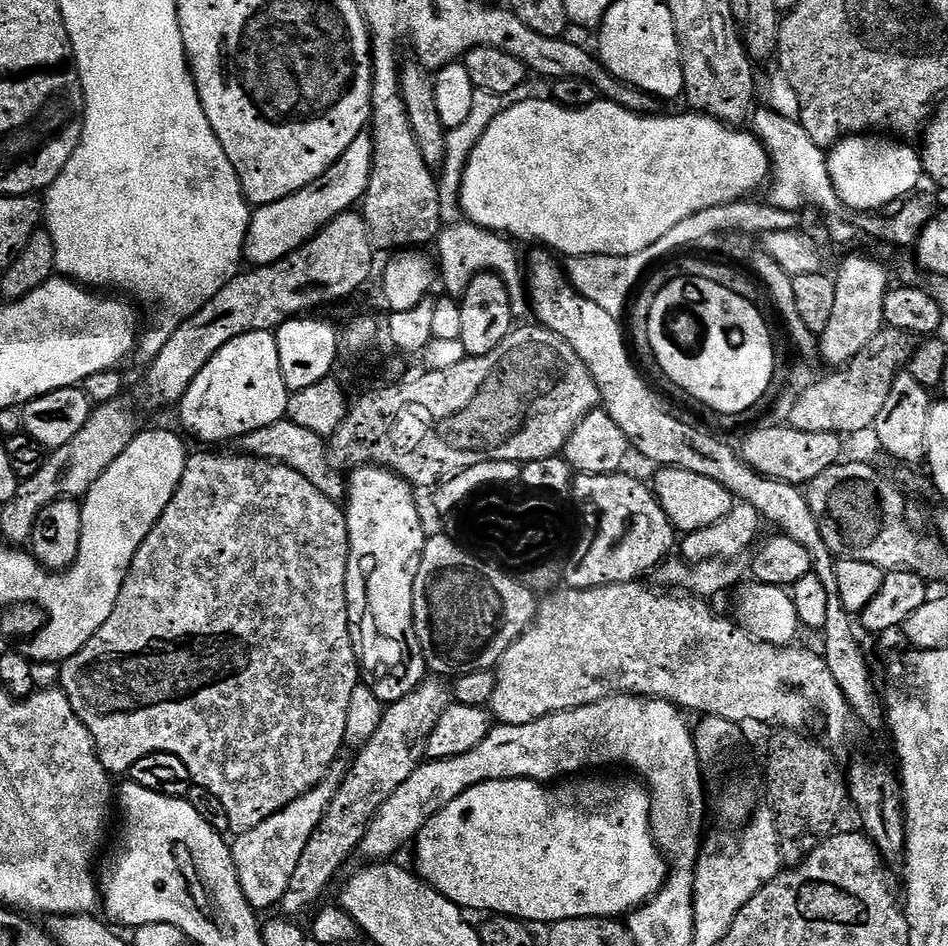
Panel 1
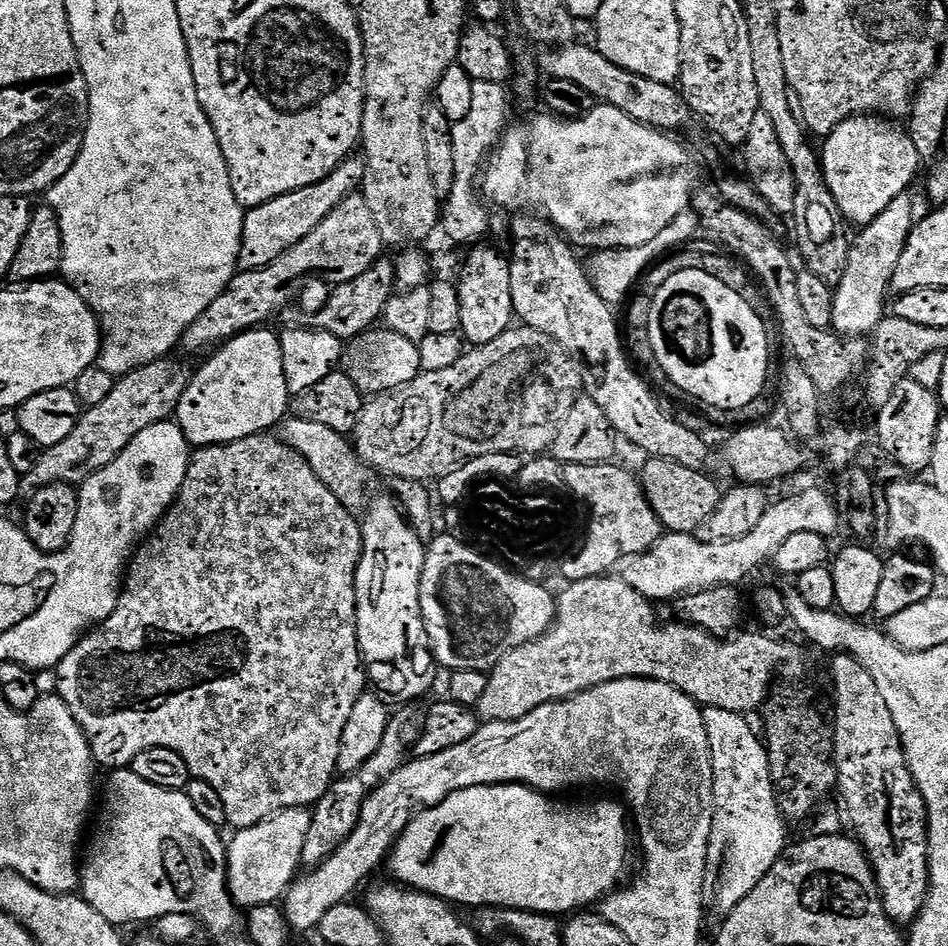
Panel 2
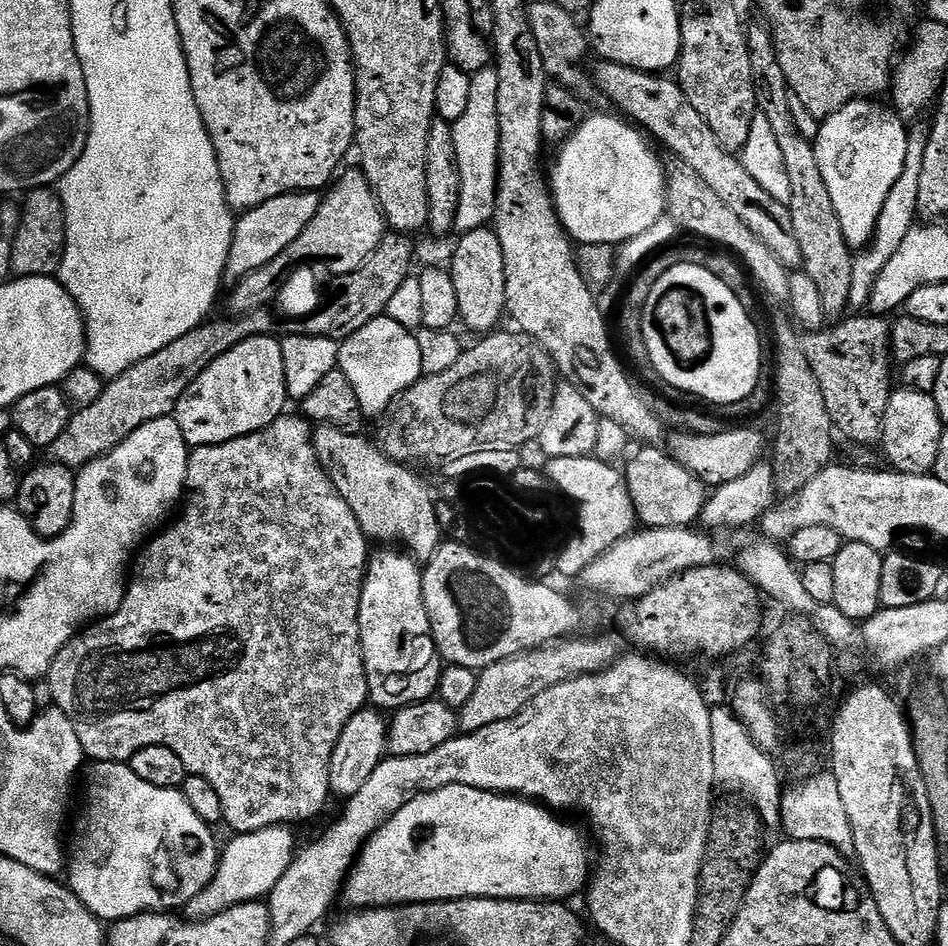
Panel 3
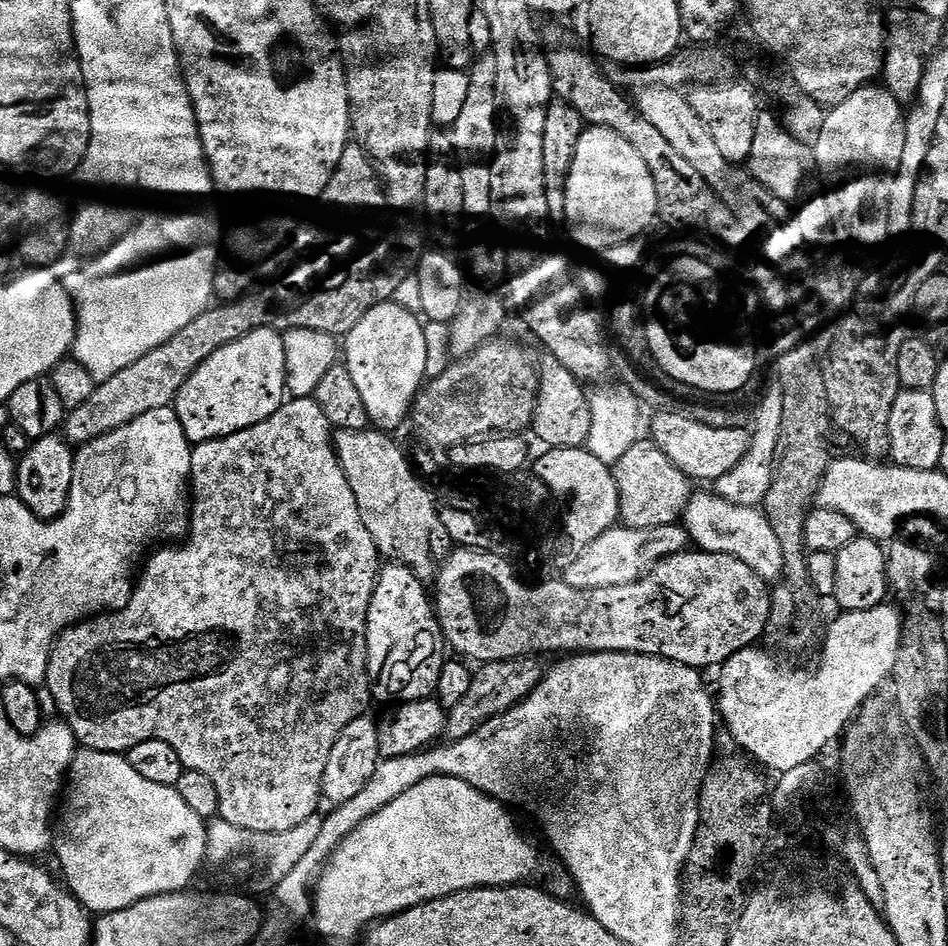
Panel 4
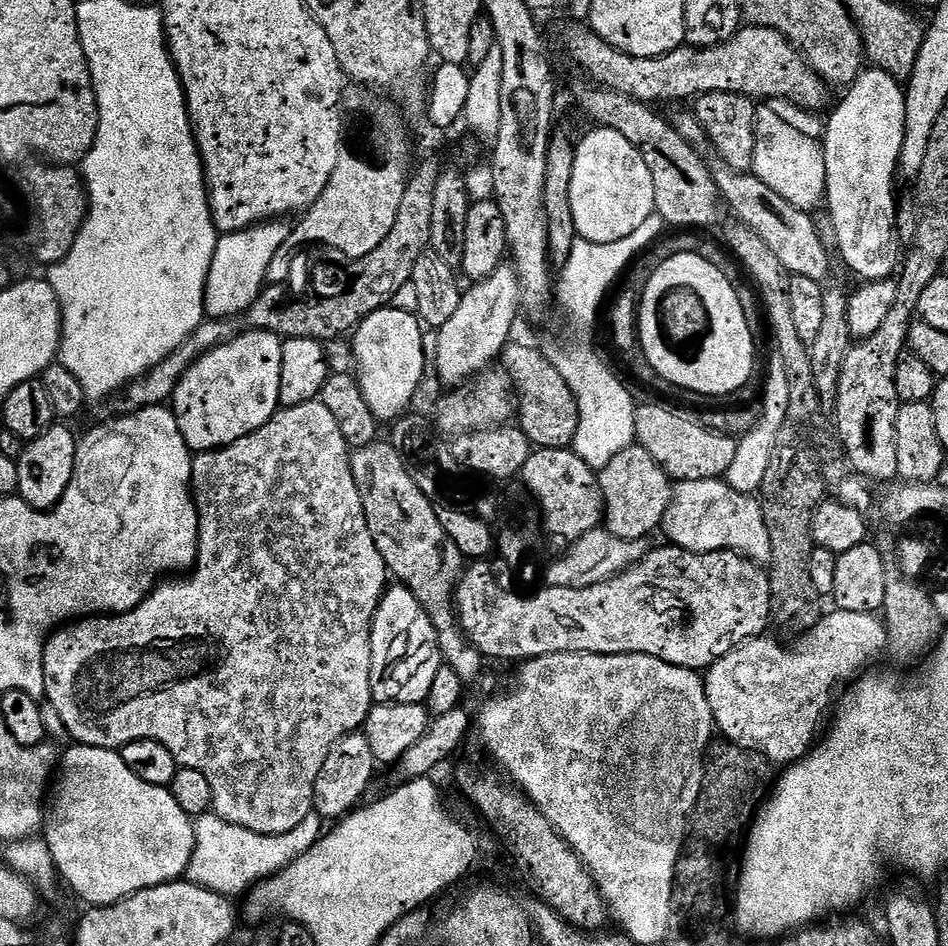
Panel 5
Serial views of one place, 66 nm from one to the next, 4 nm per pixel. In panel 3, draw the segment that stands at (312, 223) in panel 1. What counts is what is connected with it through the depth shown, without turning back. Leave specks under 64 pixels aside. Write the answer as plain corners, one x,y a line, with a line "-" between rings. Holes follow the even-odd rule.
316,190
287,192
278,198
270,198
270,202
262,202
262,206
247,209
234,226
230,254
224,271
225,281
235,286
242,278
246,278
246,274
278,258
278,254
282,254
282,250
286,250
286,246
290,246
290,242
294,242
306,226
310,226
310,218
318,214
321,199
321,193

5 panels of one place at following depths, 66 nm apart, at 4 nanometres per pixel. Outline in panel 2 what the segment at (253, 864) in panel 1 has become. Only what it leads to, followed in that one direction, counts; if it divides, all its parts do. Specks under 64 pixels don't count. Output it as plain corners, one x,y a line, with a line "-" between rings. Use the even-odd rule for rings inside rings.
291,808
262,821
262,823
241,828
233,833
234,838
229,839
226,846
227,880
229,896
235,901
238,908
251,910
259,905
273,904
287,893
302,866
305,836
310,829
311,818
309,809

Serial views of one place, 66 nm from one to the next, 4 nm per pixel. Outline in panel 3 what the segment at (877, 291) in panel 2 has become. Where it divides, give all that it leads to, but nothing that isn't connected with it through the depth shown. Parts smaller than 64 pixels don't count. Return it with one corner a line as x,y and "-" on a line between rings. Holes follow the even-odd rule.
913,129
908,135
906,164
903,166
902,175
895,182
886,198
886,203
876,223
875,234
872,241
865,248
863,254
853,257
855,262
853,271
853,285
850,286
849,307
854,310
865,309
872,297
873,284
881,272
882,267
894,256
895,251
902,246
902,241
915,227
919,212
917,210
919,179
922,176
922,163
925,157
926,146
928,145
927,131
-
916,219
916,220
915,220
-
864,307
865,308
862,308

